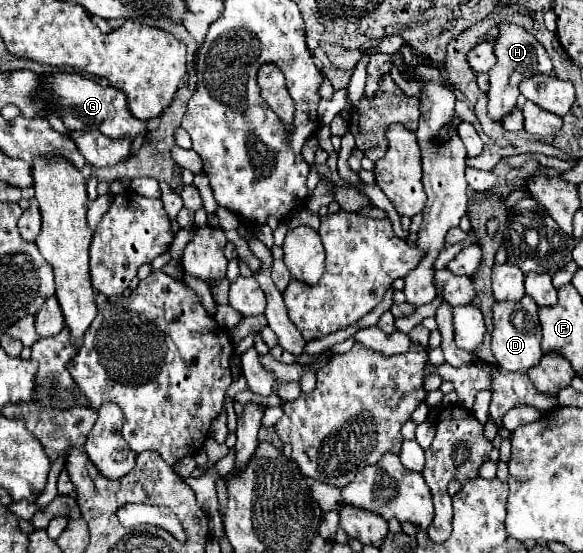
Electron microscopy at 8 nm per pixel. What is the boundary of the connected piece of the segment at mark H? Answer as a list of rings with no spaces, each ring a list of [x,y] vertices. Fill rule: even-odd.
[[[501,24],[499,26],[499,36],[495,40],[495,54],[497,54],[497,64],[491,68],[489,72],[489,82],[491,88],[487,92],[489,98],[489,116],[495,122],[503,122],[503,118],[513,112],[517,96],[519,96],[519,82],[531,74],[551,74],[553,64],[549,54],[545,52],[545,48],[535,40],[535,36],[531,36],[529,32],[525,32],[521,26],[515,24]]]

